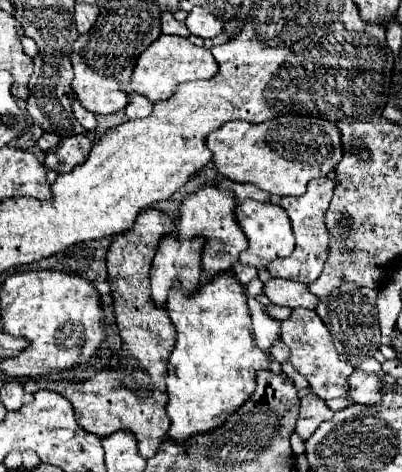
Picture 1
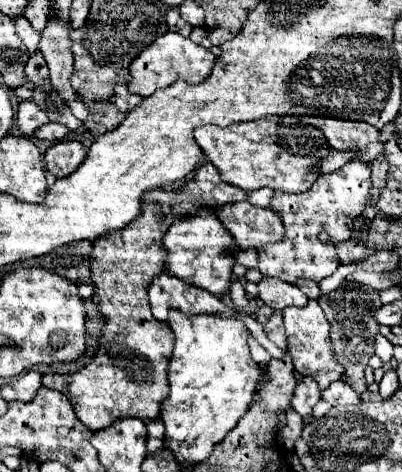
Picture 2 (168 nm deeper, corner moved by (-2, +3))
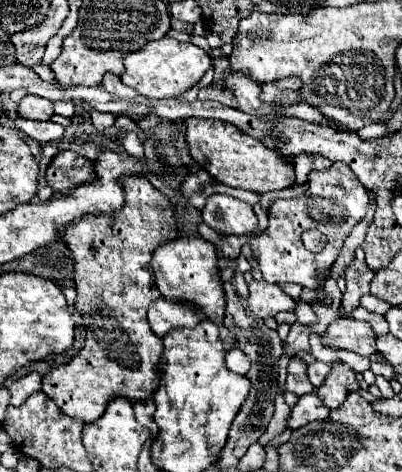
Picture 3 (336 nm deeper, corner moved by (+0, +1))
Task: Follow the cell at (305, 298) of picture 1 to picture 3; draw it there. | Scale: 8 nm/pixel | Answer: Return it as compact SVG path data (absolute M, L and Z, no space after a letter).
M266 281L248 283L248 309L256 319L274 317L280 311L294 311L296 303L278 285Z

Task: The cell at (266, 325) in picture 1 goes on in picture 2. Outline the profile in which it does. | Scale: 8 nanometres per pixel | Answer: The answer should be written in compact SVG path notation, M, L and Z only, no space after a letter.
M250 341L250 351L252 351L252 359L260 365L266 365L270 361L270 353L266 353L266 349L262 349L262 345L258 341Z

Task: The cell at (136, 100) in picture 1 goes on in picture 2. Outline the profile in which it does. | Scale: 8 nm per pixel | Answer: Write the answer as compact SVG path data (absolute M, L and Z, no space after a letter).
M118 85L118 87L116 87L116 91L114 91L114 99L112 99L112 103L114 103L120 111L128 113L128 111L136 109L136 107L138 107L138 103L142 103L142 97L138 97L138 95L130 93L124 85Z

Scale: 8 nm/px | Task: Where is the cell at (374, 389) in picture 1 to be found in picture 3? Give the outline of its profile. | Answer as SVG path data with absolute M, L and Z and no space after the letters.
M310 393L310 395L302 395L298 399L298 403L292 407L292 413L286 421L286 427L300 429L312 421L326 419L326 417L328 417L328 409L322 405L322 401L318 401L316 393Z

